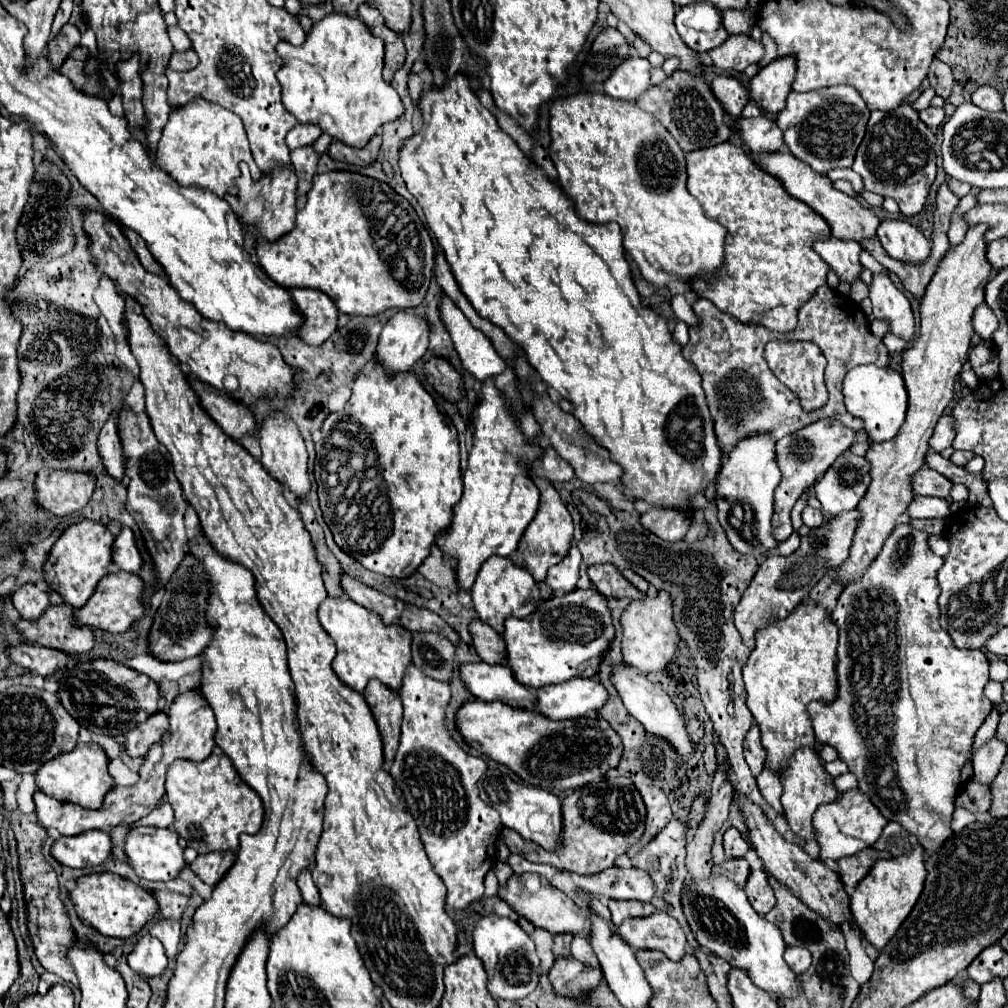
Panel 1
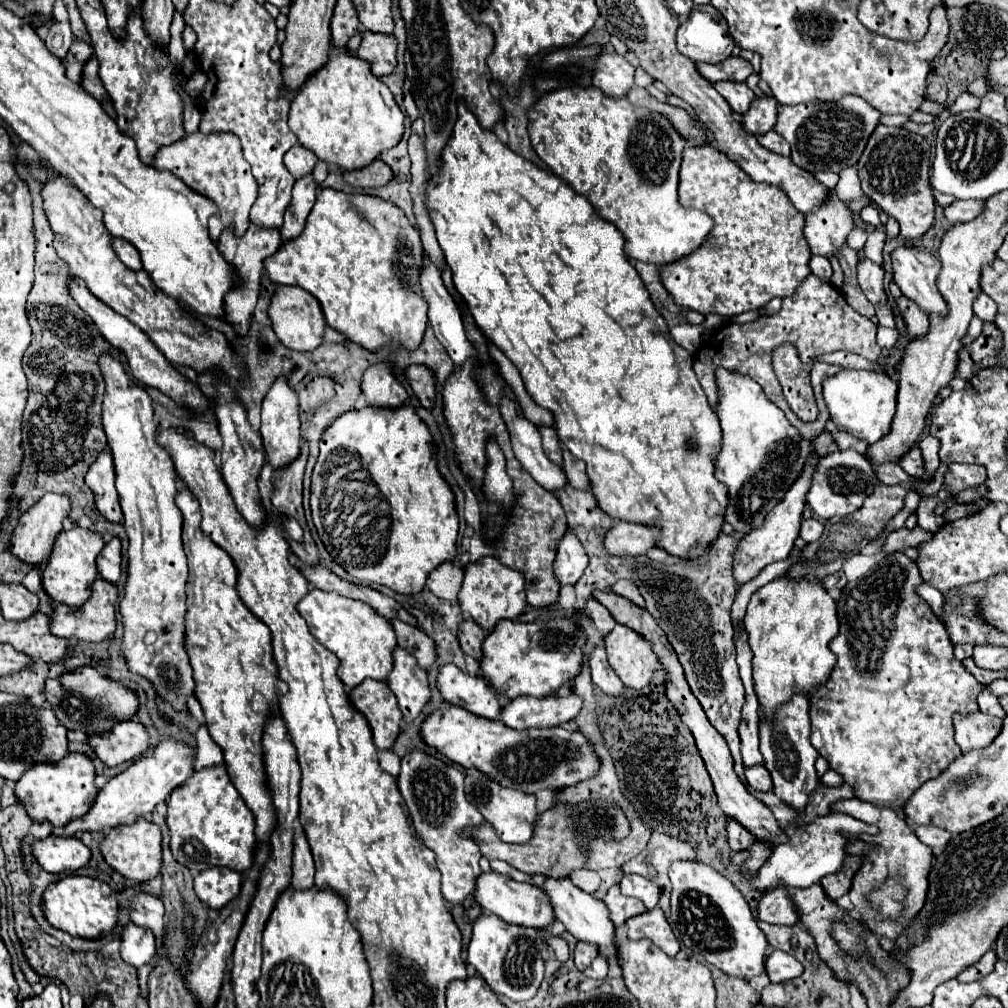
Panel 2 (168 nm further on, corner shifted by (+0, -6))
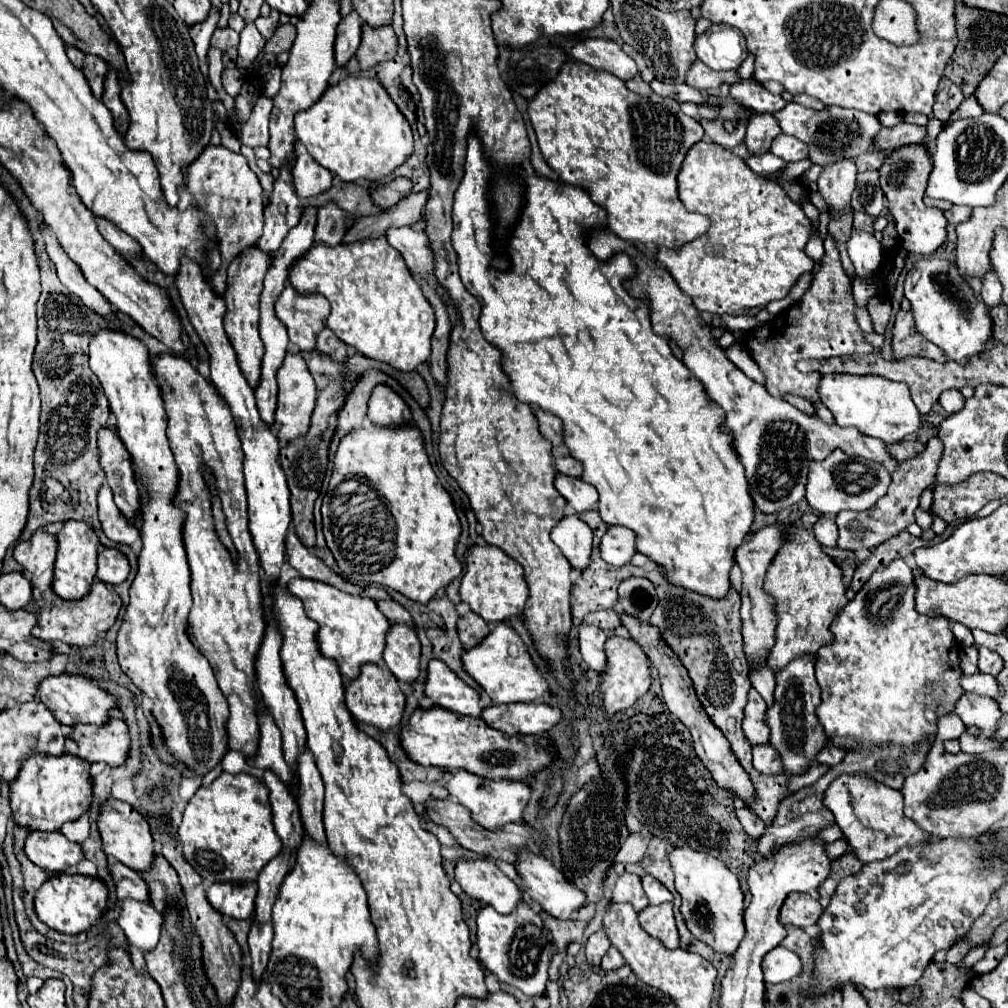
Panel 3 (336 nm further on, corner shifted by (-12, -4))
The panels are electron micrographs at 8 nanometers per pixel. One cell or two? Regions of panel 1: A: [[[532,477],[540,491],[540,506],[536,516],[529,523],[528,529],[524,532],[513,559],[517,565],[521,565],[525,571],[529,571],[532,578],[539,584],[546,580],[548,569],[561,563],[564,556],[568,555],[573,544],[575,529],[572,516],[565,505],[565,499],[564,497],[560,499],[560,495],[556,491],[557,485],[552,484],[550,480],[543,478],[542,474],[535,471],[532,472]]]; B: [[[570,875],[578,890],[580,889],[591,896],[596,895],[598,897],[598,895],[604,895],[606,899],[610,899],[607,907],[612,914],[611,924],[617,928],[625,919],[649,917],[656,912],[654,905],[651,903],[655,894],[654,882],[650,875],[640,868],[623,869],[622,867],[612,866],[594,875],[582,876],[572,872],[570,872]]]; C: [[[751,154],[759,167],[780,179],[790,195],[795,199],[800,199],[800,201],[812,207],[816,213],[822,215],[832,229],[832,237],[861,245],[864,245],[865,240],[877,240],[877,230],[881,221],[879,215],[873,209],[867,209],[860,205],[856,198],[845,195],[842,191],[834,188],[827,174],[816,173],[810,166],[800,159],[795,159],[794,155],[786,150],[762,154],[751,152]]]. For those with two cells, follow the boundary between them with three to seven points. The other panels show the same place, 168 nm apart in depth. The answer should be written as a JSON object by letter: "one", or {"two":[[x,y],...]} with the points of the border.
{"A":"one","B":{"two":[[610,900],[614,898],[650,902]]},"C":"one"}

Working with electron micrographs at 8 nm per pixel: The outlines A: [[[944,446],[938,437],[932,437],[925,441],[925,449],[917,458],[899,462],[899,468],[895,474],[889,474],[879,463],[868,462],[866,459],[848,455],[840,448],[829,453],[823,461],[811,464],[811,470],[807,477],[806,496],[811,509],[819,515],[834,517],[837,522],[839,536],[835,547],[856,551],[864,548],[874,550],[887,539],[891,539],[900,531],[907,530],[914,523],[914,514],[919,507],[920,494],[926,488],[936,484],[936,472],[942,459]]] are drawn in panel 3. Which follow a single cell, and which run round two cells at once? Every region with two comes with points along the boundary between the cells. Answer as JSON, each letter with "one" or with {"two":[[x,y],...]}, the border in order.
{"A":{"two":[[891,474],[886,492],[871,506],[860,511],[844,509],[835,518]]}}

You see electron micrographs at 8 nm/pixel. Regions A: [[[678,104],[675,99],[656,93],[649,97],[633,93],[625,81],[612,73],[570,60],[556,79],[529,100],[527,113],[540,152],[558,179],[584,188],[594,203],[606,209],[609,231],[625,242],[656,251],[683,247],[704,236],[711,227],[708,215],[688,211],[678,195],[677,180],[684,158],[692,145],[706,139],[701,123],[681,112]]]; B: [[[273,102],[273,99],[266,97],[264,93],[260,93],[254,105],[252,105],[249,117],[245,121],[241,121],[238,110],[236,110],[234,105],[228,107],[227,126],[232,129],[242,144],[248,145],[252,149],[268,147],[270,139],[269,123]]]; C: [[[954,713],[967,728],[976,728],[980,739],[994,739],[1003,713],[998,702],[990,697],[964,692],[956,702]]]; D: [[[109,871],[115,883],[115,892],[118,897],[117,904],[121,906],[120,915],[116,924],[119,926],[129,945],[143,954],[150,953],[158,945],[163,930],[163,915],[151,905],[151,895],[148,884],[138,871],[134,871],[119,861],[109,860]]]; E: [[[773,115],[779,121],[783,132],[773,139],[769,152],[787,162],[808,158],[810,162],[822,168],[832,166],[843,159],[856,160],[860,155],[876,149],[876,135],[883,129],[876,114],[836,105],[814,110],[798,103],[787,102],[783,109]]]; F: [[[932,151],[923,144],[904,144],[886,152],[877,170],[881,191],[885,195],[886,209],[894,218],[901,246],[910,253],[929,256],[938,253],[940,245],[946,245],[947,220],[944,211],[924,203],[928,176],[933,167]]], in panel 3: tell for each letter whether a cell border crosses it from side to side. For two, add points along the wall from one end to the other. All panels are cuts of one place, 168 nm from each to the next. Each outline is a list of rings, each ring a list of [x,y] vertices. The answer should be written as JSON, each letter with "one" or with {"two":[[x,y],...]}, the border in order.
{"A":"one","B":"one","C":"one","D":{"two":[[118,900],[134,898],[150,904]]},"E":{"two":[[783,132],[796,136],[807,146],[807,157]]},"F":"one"}

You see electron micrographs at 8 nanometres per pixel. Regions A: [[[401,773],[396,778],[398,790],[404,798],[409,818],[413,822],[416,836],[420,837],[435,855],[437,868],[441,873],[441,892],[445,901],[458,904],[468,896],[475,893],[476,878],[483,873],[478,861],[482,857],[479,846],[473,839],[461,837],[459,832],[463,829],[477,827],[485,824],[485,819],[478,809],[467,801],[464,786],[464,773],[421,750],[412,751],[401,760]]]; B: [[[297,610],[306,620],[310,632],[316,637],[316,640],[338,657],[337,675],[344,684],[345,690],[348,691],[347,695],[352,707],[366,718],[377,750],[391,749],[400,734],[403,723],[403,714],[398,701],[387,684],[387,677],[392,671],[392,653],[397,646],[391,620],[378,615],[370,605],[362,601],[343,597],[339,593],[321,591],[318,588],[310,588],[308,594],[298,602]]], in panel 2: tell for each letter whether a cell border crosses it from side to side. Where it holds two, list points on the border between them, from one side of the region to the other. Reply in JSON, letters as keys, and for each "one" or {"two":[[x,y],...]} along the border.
{"A":"one","B":{"two":[[386,680],[364,678],[348,691]]}}

